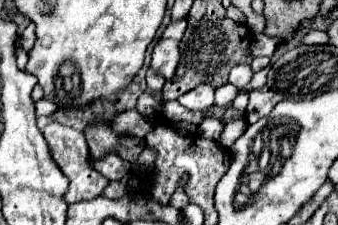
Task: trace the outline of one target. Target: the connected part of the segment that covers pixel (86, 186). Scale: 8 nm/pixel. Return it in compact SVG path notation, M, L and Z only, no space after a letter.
M38 117L36 123L38 123L38 129L40 129L40 133L44 135L44 139L48 143L48 149L50 149L50 155L52 155L54 163L60 167L60 171L70 181L68 191L64 193L64 201L68 205L72 205L76 201L84 201L84 199L98 197L106 189L108 179L90 167L90 163L88 163L90 161L90 151L88 151L84 133L80 133L76 129L70 129L70 127L64 127L58 121L54 121L52 117Z

